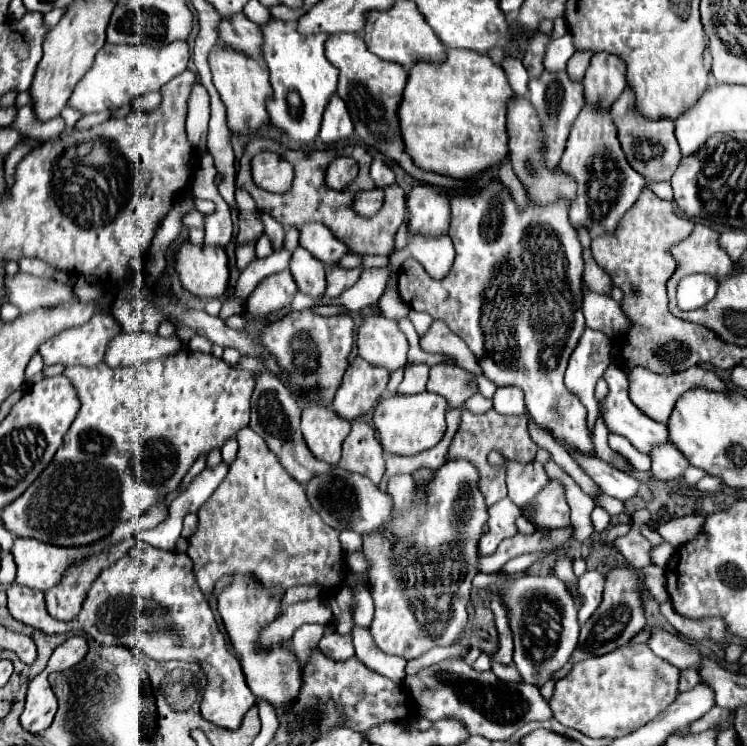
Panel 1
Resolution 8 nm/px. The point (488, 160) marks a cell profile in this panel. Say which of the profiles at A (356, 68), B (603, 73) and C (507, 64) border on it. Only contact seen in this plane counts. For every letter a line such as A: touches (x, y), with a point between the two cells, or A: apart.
A: touches (403, 144)
B: apart
C: touches (506, 78)

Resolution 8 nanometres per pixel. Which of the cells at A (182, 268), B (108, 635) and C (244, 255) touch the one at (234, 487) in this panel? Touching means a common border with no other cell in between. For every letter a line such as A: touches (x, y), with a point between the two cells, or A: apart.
A: apart
B: touches (193, 574)
C: apart

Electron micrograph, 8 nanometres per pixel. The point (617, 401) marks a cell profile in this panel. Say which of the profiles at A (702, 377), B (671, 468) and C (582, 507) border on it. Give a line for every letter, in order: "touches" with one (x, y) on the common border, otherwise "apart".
A: touches (635, 404)
B: touches (656, 444)
C: apart

